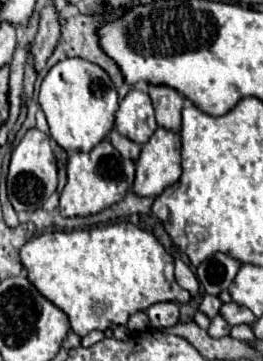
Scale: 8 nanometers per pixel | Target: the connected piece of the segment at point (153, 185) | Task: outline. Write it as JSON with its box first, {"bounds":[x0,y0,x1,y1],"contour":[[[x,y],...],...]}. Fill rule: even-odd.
{"bounds":[133,128,181,196],"contour":[[[157,128],[141,148],[133,192],[139,196],[159,196],[181,176],[181,134]]]}

